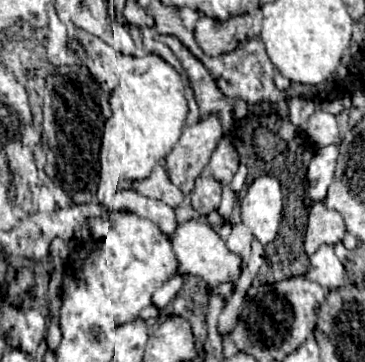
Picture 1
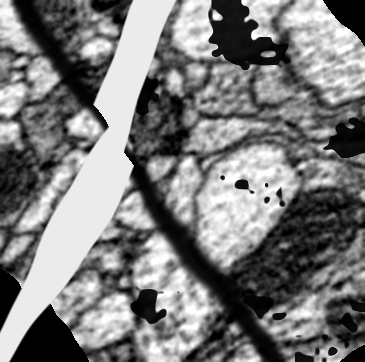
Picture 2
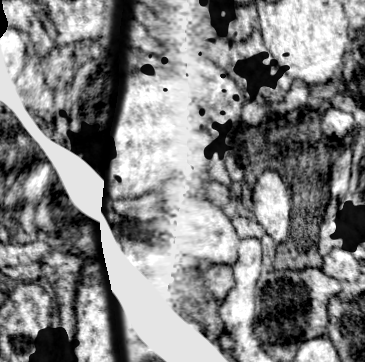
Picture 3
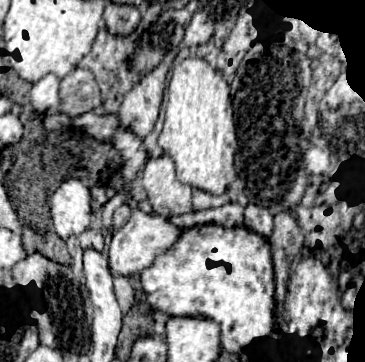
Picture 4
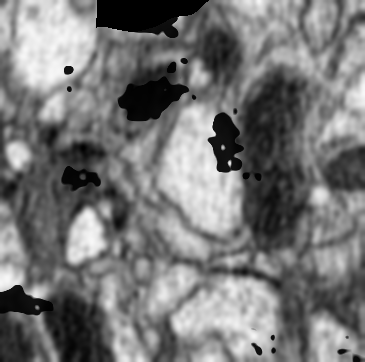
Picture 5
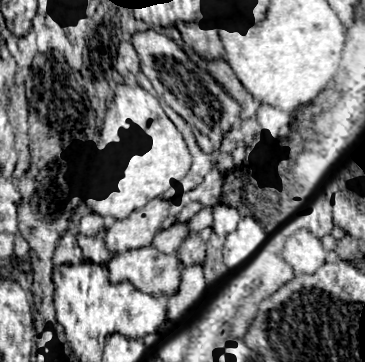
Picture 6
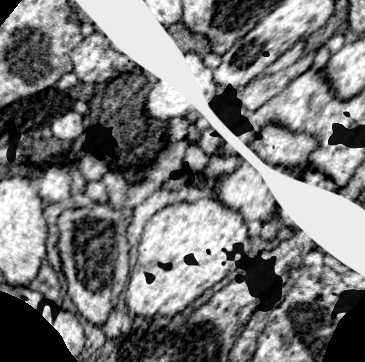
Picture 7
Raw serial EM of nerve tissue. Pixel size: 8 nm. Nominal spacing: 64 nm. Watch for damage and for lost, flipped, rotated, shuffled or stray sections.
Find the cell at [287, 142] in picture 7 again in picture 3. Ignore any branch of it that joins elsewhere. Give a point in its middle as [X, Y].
[206, 233]

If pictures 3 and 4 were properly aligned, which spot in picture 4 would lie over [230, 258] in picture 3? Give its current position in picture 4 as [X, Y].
[111, 274]

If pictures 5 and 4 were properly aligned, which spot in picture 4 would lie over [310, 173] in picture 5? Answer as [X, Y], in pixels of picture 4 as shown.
[309, 135]

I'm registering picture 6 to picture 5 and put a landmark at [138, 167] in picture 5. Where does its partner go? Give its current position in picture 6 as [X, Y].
[203, 157]

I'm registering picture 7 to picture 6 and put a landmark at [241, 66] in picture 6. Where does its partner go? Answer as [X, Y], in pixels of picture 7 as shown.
[37, 242]

